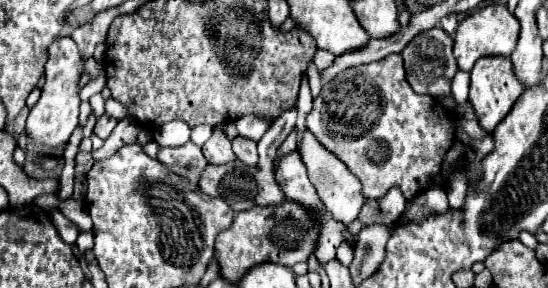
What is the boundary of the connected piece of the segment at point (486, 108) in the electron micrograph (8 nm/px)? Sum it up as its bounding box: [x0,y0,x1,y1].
[470,57,526,133]

